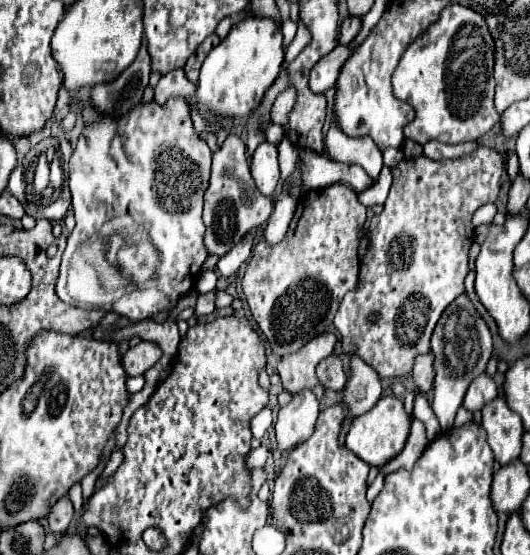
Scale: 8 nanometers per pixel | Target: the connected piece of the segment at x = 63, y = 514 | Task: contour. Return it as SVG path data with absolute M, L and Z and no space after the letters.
M63 496L61 500L55 502L55 506L51 508L47 522L49 522L49 532L55 536L63 536L69 528L69 522L73 518L73 506L69 502L67 496Z

